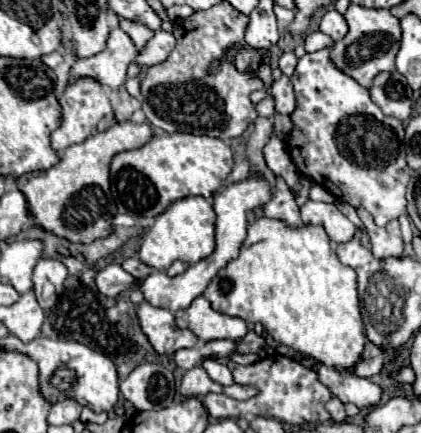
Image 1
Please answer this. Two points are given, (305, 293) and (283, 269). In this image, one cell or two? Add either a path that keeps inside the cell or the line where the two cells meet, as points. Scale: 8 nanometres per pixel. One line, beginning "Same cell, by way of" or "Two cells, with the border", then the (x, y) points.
Same cell, by way of (299, 272)

